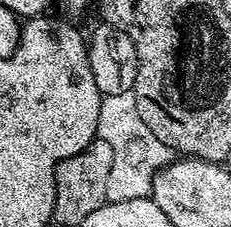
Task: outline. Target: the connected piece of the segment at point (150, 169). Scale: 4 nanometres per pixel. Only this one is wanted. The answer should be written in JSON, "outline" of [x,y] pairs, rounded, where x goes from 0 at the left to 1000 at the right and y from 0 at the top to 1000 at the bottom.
{"outline":[[[576,396],[442,423],[420,608],[468,621],[494,678],[494,740],[468,762],[468,894],[654,872],[667,775],[745,700],[732,639],[632,546],[597,467],[606,441]]]}

